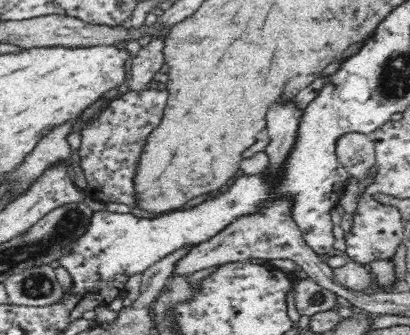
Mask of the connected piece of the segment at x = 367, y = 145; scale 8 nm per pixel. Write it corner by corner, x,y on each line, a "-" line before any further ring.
364,133
342,135
336,141
335,155
346,172
357,180
365,179
376,165
375,142

